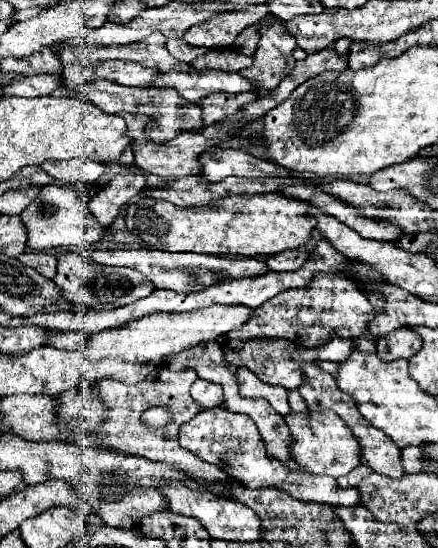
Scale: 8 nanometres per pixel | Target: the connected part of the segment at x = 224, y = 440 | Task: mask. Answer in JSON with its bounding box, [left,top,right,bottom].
[178,408,362,506]

